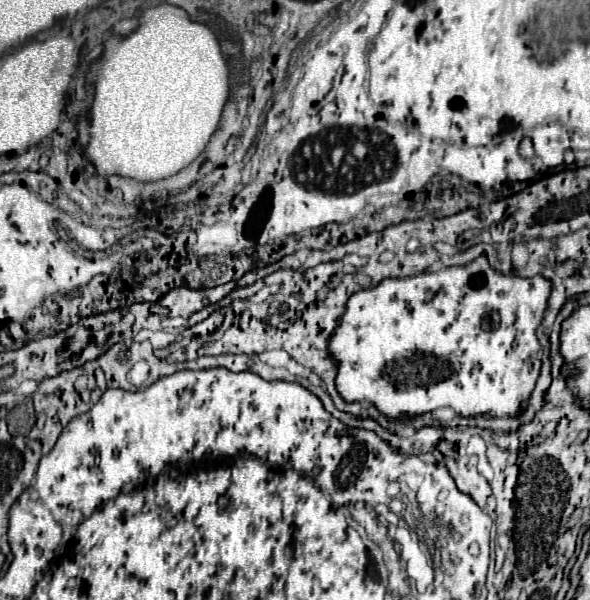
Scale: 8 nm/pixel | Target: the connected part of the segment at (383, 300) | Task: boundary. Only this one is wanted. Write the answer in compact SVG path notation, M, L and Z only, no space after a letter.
M480 254L476 260L472 260L464 266L448 266L448 268L442 268L438 272L426 270L426 272L420 272L420 274L414 274L408 278L386 278L378 286L354 292L346 302L346 310L340 316L338 326L332 330L332 334L328 338L328 356L338 366L336 380L334 380L336 390L346 402L370 400L372 406L380 414L384 414L388 420L402 420L402 416L416 418L416 416L422 416L426 412L434 412L434 410L444 408L444 406L450 406L456 414L460 414L464 418L474 418L474 416L484 416L484 414L488 414L490 418L520 416L528 406L530 394L536 388L536 380L538 380L540 368L542 368L542 346L540 346L540 340L536 336L536 330L544 320L544 312L546 312L550 294L552 294L552 282L548 278L544 278L542 274L536 274L530 278L502 274L488 264L486 254Z

